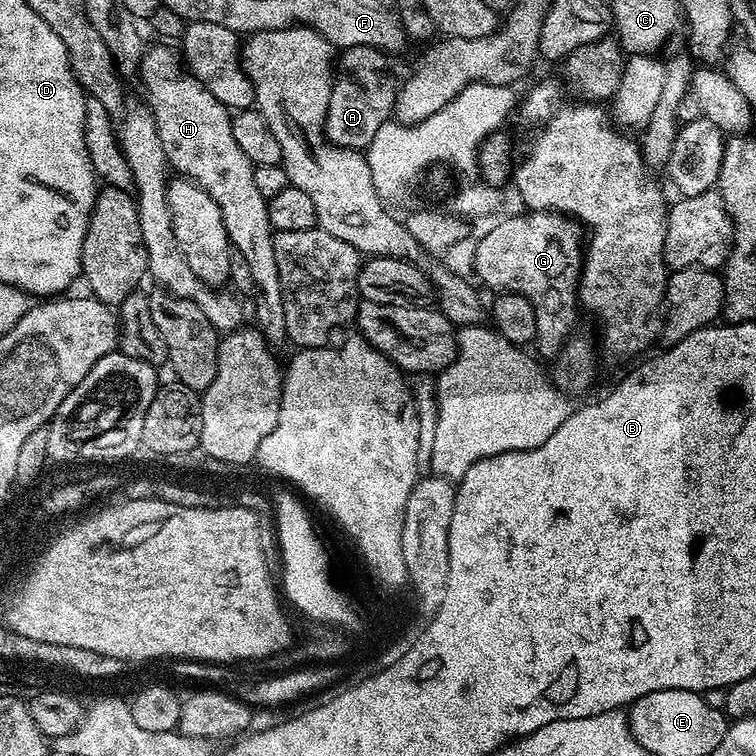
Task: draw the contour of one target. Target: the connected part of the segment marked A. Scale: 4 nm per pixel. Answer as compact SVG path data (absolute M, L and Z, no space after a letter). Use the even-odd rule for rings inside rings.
M346 48L334 68L324 137L339 148L367 149L380 127L389 123L396 107L398 79L388 69L389 57L378 48Z

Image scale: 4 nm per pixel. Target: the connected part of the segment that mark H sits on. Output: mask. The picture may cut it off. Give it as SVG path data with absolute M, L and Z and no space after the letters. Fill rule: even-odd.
M156 42L147 47L141 59L139 82L144 83L146 103L152 109L166 150L169 169L183 179L191 180L222 210L222 226L226 226L228 243L246 258L256 287L255 327L273 350L289 343L286 334L286 310L282 302L282 282L278 278L278 258L274 258L274 229L268 213L268 201L254 186L256 168L234 142L233 113L202 82L186 71L182 56L175 47Z

